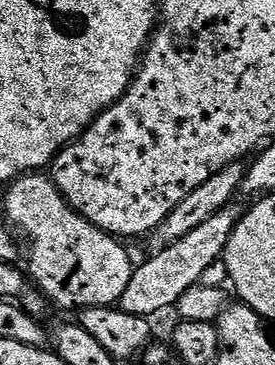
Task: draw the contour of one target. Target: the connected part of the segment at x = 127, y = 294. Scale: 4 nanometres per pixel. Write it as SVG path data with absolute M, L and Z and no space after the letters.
M238 203L225 205L223 209L216 211L216 215L212 215L212 219L200 223L196 231L188 231L184 239L176 239L176 243L157 250L153 254L155 257L148 258L143 265L139 264L132 279L128 279L128 287L124 287L120 308L128 311L128 315L147 319L154 319L157 313L162 313L165 309L173 310L184 291L199 284L204 271L208 271L212 263L223 260L228 239L242 220L243 212L243 206L238 206Z

